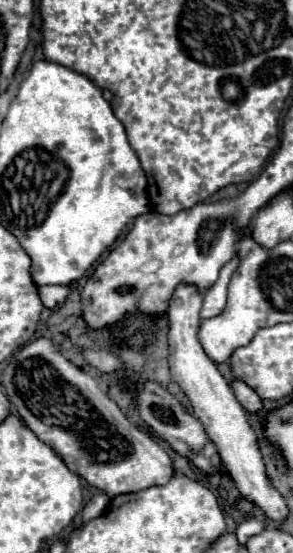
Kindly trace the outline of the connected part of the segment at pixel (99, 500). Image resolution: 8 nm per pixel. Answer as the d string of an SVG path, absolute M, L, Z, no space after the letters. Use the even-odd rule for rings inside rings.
M104 493L94 495L94 497L86 503L86 507L84 507L84 511L82 511L80 527L84 527L86 523L90 523L92 519L100 517L100 515L106 511L106 505L108 505L108 503L110 503L110 497L108 497L108 495L104 495Z

